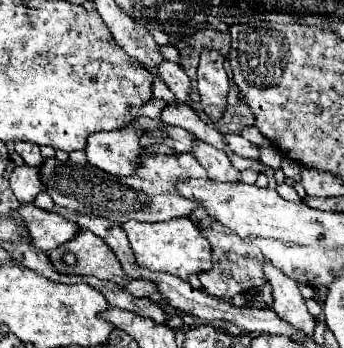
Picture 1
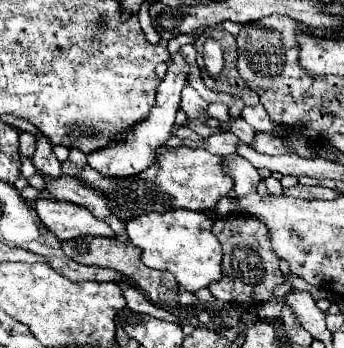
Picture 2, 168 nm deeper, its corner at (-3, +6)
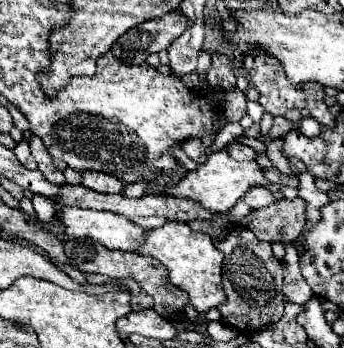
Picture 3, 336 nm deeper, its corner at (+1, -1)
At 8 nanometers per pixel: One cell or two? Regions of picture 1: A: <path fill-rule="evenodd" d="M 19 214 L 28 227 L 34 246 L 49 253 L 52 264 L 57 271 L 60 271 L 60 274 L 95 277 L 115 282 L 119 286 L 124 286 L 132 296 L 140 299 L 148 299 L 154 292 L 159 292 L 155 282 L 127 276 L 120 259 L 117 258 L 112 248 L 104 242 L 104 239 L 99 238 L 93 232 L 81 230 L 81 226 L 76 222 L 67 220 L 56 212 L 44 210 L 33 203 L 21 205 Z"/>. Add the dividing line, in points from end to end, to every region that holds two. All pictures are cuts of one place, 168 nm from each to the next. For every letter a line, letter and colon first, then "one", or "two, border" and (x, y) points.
A: two, border (81, 230), (71, 239), (48, 252)

